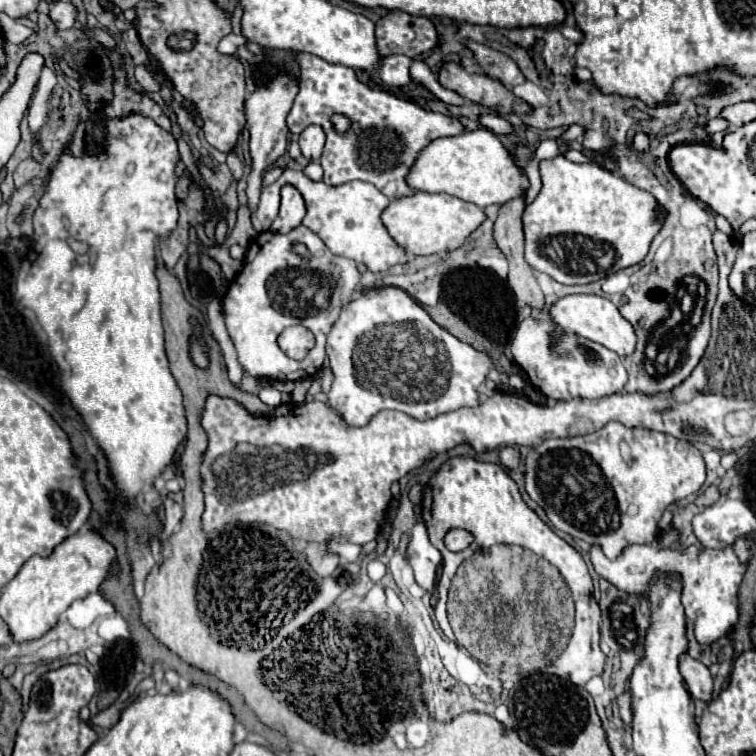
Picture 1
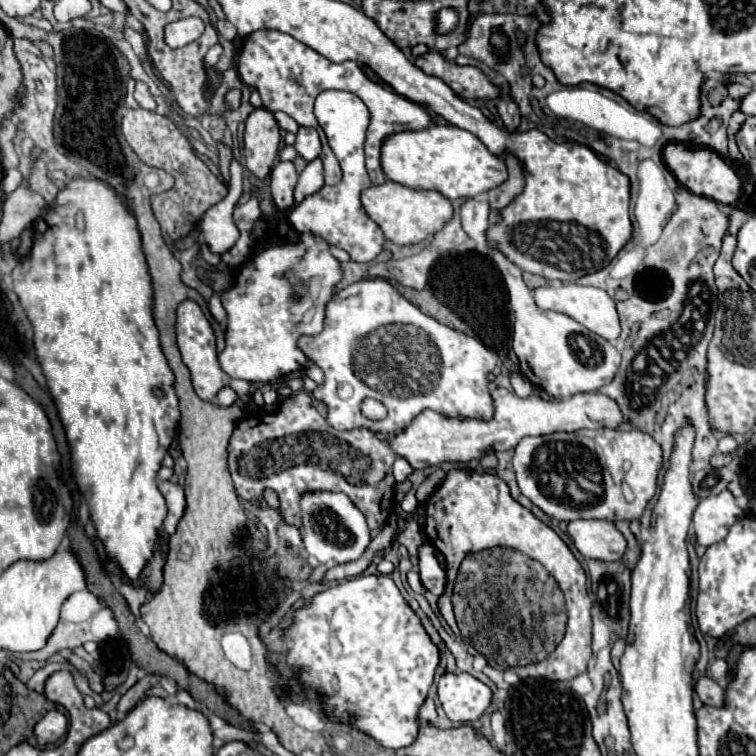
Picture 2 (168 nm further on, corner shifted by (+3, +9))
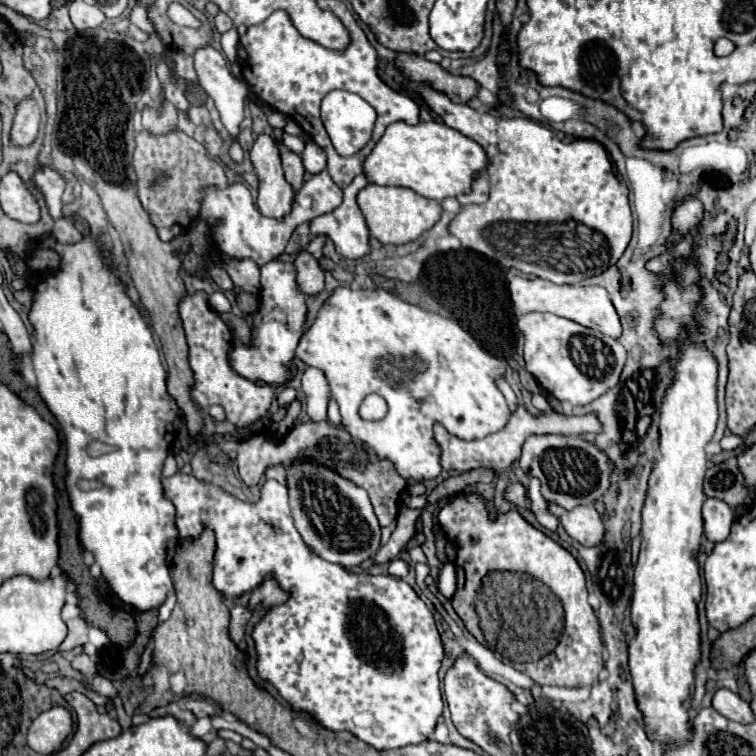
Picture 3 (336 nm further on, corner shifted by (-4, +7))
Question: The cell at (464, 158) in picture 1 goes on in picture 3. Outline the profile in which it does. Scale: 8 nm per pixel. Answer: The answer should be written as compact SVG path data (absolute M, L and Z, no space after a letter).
M394 122L366 158L364 172L374 184L404 186L424 198L444 200L448 196L468 194L476 176L484 174L488 164L488 154L478 142L446 124L418 122L410 126L406 122Z

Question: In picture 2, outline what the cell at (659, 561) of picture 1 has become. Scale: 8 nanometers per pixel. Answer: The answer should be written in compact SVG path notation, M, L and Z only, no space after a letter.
M573 520L567 524L567 534L585 558L613 562L627 548L623 534L607 520Z

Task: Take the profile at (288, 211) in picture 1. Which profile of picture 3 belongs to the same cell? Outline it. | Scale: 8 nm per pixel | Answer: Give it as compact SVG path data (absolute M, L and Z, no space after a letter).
M282 150L282 168L286 174L286 182L292 186L294 192L298 192L304 184L304 164L298 154L292 154L288 150Z

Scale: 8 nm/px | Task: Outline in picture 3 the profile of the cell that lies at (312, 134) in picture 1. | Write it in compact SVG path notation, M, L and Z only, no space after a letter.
M310 140L306 142L306 148L302 152L302 162L310 174L318 174L320 170L326 168L326 154L314 140Z

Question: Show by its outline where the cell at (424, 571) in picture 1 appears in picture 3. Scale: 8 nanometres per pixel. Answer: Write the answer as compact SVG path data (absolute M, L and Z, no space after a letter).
M442 564L436 586L438 586L442 596L446 596L446 598L454 596L454 592L456 592L456 570L454 570L454 564Z

